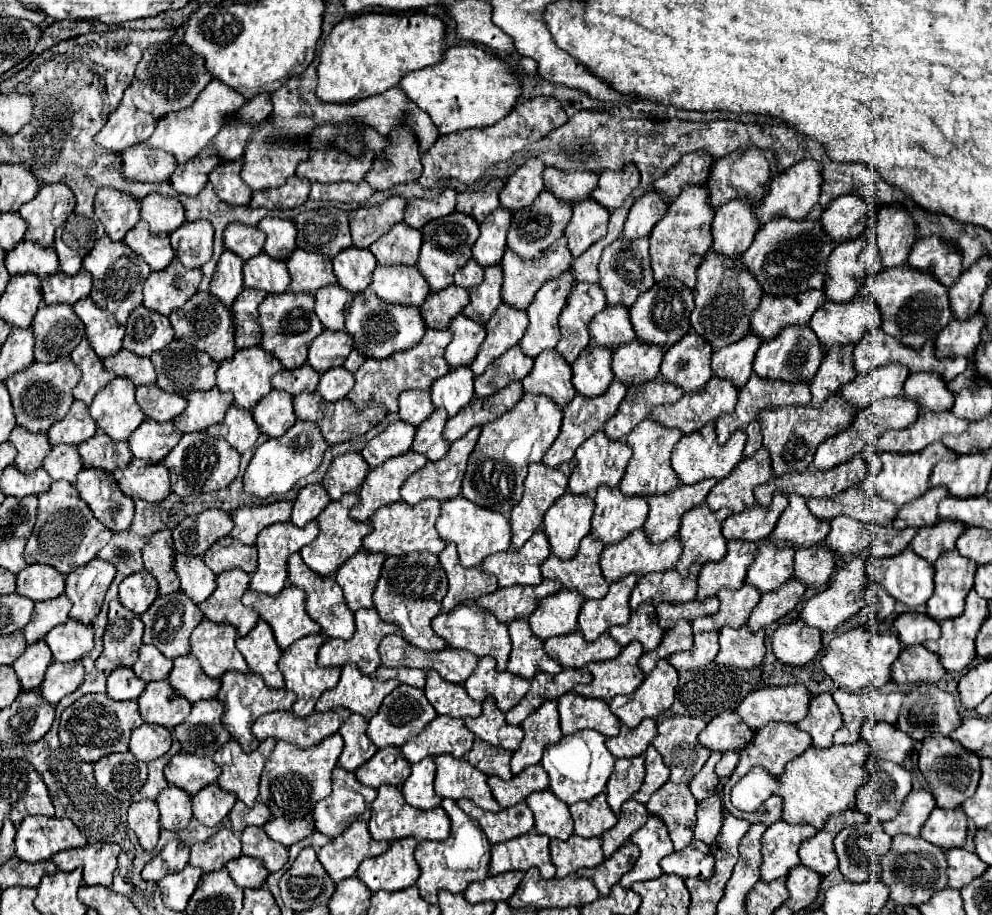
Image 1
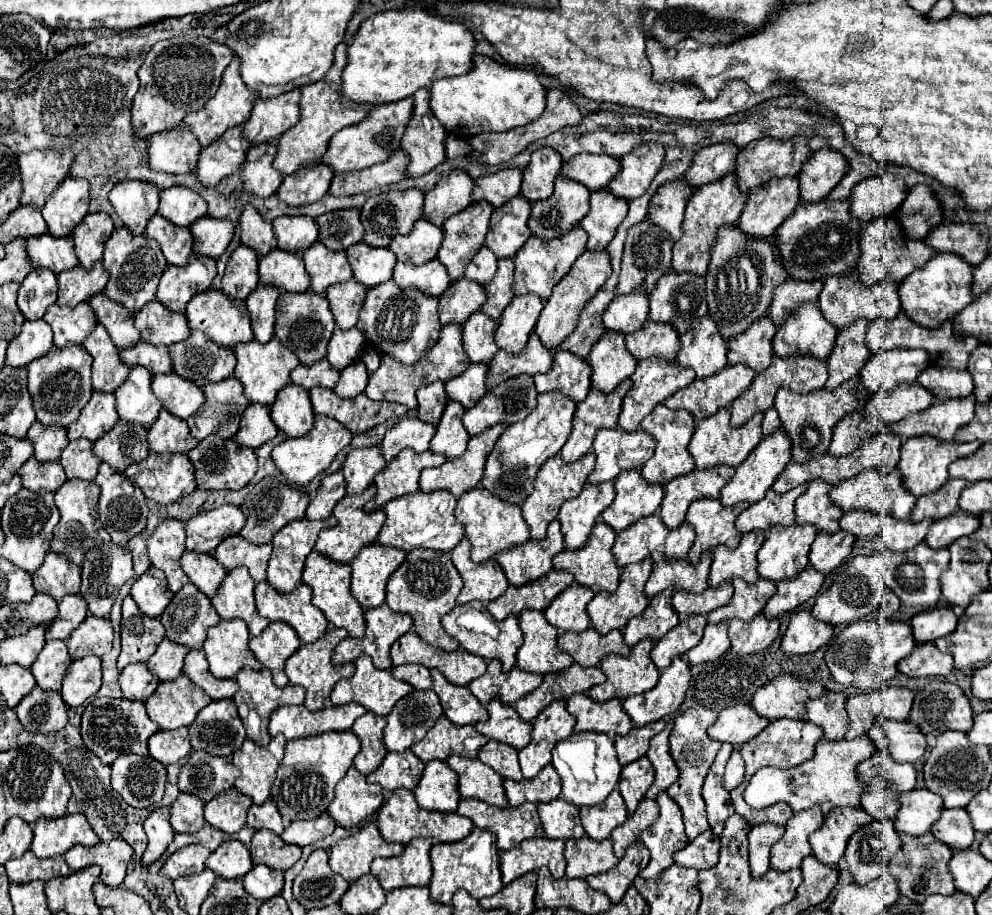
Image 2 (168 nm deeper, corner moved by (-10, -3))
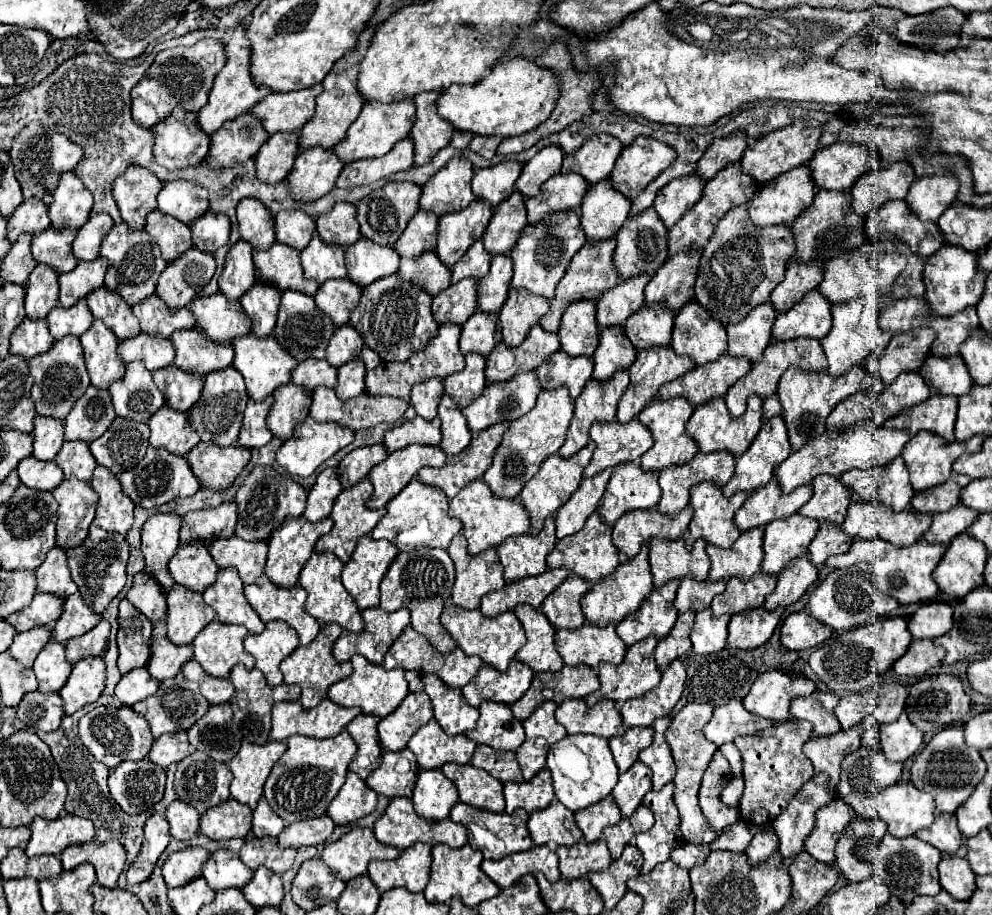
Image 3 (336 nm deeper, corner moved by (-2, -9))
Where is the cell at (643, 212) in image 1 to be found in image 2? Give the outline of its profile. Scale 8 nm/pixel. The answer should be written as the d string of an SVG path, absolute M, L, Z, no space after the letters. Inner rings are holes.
M683 179L669 181L657 189L657 193L649 201L647 219L659 227L663 227L673 241L681 237L681 221L685 213L685 205L693 195L693 187L685 185Z

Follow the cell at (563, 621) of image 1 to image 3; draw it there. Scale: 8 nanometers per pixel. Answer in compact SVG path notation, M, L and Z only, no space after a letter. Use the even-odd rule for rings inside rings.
M571 575L563 585L545 597L543 613L555 629L577 629L585 623L581 599L589 589L591 585L587 581Z

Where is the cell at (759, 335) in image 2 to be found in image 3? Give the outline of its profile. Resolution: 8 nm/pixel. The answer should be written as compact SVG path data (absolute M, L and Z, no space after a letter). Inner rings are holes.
M763 303L743 319L739 325L727 327L727 353L731 357L745 357L757 363L771 341L771 327L777 313L771 303Z

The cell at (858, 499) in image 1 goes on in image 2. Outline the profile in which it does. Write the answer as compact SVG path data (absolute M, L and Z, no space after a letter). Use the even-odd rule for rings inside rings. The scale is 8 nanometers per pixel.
M867 469L859 475L855 475L855 479L847 479L847 481L839 481L839 485L835 485L831 489L831 499L835 505L839 505L843 511L853 511L853 509L871 509L871 511L885 511L897 519L907 519L907 515L911 513L911 509L915 507L915 497L911 497L911 493L907 493L907 487L903 487L903 477L899 471L891 471L891 473L883 473L881 469Z

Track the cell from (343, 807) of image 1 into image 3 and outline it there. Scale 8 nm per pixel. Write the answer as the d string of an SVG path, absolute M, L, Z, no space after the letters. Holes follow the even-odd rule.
M347 773L345 785L339 789L337 797L329 803L327 815L335 825L353 823L365 815L369 815L377 805L377 793L367 787L355 773Z

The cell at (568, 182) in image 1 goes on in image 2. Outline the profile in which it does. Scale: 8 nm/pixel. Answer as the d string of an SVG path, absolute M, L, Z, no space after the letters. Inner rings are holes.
M583 153L573 157L571 161L565 161L561 167L561 175L587 185L587 189L591 191L607 187L615 173L619 173L619 161L615 161L611 155Z

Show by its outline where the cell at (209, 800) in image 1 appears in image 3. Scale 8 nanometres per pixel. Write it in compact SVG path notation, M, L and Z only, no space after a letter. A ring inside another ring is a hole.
M229 799L201 815L199 831L215 841L231 837L245 839L251 831L251 809L235 799Z

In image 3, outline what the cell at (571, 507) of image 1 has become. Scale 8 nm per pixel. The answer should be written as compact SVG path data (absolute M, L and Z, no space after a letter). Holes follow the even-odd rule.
M603 471L591 479L583 479L571 499L557 511L557 539L583 529L587 517L597 509L603 493L607 491L611 471Z

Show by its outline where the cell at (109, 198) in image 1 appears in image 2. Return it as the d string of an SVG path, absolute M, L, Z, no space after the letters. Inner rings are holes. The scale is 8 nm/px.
M121 181L109 195L123 225L135 235L143 235L149 219L159 207L159 189L147 181Z

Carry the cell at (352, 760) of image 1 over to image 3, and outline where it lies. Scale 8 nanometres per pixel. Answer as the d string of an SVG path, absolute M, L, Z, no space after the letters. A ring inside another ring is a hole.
M361 713L347 725L349 735L357 743L357 753L349 763L349 771L357 773L361 779L367 779L367 775L381 765L383 751L377 739L377 723L379 723L379 717Z

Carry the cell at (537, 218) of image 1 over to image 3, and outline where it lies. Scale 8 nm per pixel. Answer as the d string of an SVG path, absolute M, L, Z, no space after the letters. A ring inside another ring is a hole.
M573 173L573 175L555 175L549 181L543 183L541 193L533 199L527 199L527 213L529 213L529 223L537 225L541 223L547 215L551 213L561 213L561 211L571 211L581 205L581 199L587 191L589 183Z

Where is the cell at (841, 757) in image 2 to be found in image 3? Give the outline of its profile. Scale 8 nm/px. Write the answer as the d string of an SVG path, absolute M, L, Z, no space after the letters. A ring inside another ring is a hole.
M861 725L859 727L851 727L847 731L839 731L831 737L811 737L805 745L803 745L803 753L811 759L813 767L815 767L815 775L819 773L827 773L827 787L831 793L835 793L837 785L839 785L839 765L841 761L857 751L861 747Z

